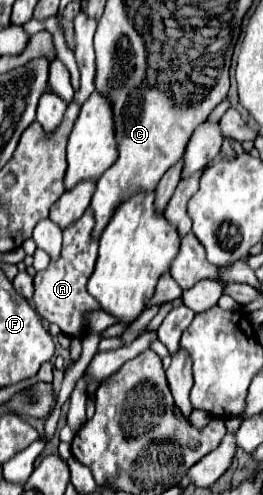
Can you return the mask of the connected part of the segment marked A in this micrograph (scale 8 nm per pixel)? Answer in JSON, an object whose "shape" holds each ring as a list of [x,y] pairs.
{"shape":[[[88,208],[80,220],[70,224],[64,230],[64,242],[60,250],[60,258],[52,260],[44,272],[38,272],[34,278],[34,308],[48,322],[60,326],[60,330],[70,338],[80,338],[84,332],[84,318],[90,312],[100,310],[100,304],[88,294],[86,282],[94,272],[96,256],[98,256],[98,240],[92,238],[94,230],[94,212]]]}

